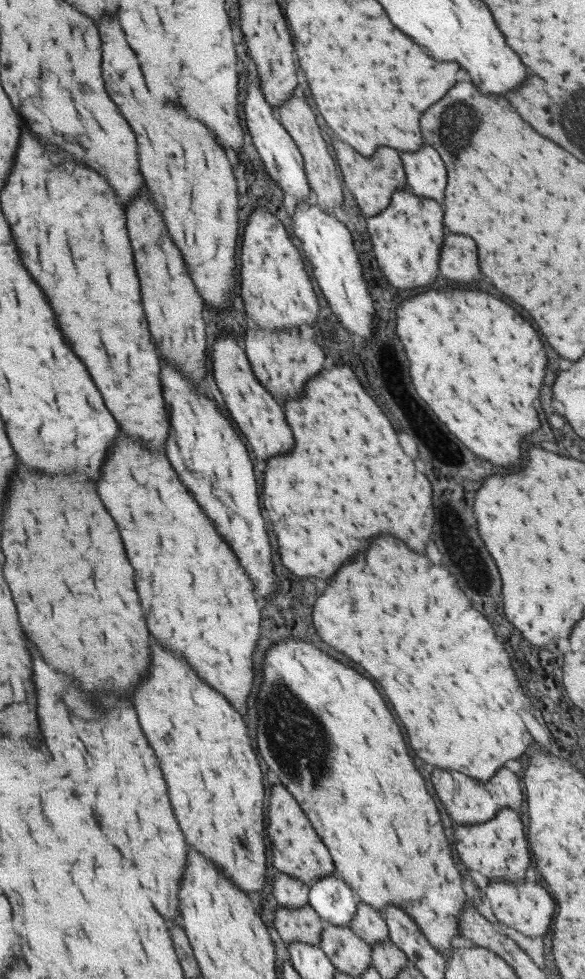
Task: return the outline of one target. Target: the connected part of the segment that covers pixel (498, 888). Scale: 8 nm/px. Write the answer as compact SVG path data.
M490 880L485 891L488 897L490 906L493 907L492 912L497 918L497 922L502 922L506 926L511 926L524 934L524 936L544 936L550 922L552 922L552 916L554 916L554 910L556 910L556 904L554 900L550 898L550 894L544 890L544 886L527 880L521 880L521 882L510 880Z

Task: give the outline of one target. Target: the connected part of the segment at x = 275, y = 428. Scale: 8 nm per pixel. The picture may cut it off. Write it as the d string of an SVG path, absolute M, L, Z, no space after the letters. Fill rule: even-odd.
M220 335L212 346L213 377L228 408L231 421L238 426L238 430L252 448L254 456L260 462L276 454L284 454L294 446L294 438L290 426L284 420L284 412L280 410L278 402L270 396L258 379L254 376L250 361L247 359L241 340Z

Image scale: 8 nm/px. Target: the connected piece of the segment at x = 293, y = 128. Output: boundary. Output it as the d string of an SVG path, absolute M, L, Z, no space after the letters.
M290 98L277 110L280 124L288 131L294 143L303 156L303 167L307 183L312 190L313 200L324 212L333 212L341 208L343 204L342 184L338 179L338 168L334 158L328 153L328 146L320 133L320 126L316 124L316 116L310 110L308 102L304 98Z

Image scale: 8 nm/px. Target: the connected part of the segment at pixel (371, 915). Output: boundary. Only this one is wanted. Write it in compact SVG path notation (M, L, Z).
M362 901L358 903L350 928L371 947L383 940L389 940L389 928L385 918L375 908Z

